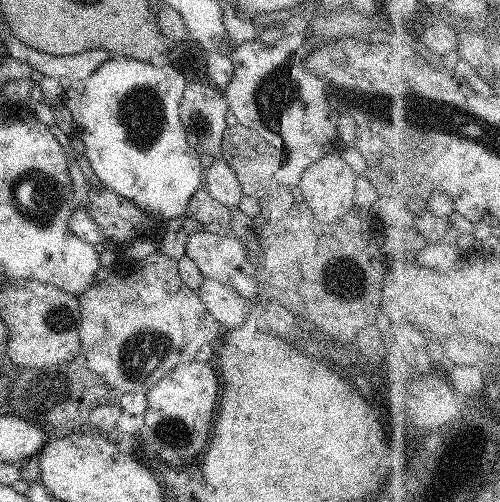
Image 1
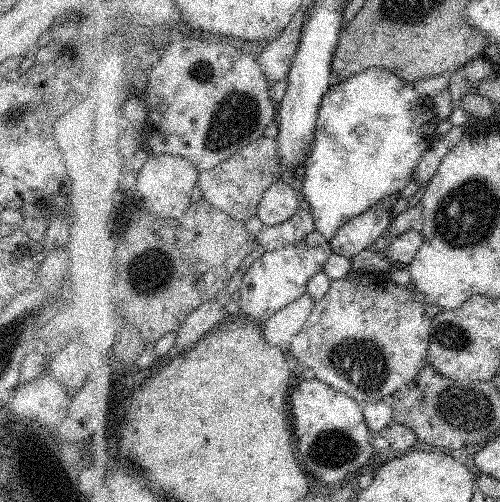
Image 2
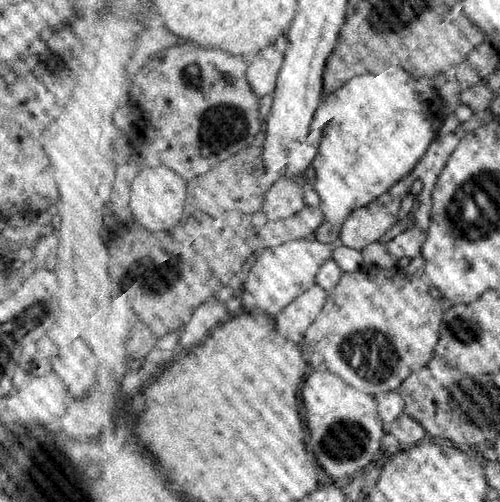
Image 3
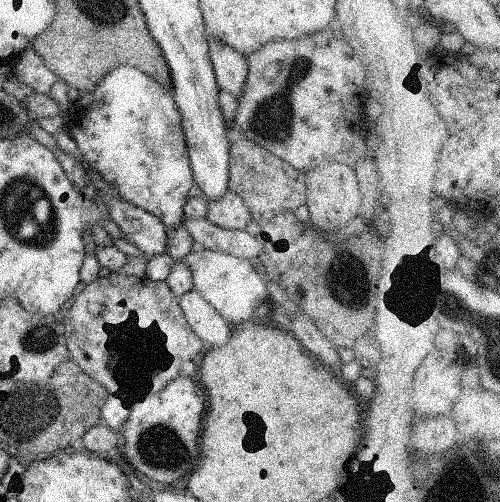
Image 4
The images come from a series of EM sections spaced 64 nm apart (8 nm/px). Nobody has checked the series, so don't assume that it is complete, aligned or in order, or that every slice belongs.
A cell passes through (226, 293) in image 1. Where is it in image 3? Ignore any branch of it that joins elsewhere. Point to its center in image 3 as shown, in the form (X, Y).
(292, 324)

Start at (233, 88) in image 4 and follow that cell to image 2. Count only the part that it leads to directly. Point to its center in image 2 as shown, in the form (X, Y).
(277, 61)

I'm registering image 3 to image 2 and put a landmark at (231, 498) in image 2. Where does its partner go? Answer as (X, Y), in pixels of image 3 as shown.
(240, 490)

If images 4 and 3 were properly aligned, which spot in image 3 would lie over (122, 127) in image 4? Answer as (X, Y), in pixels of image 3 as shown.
(386, 119)

